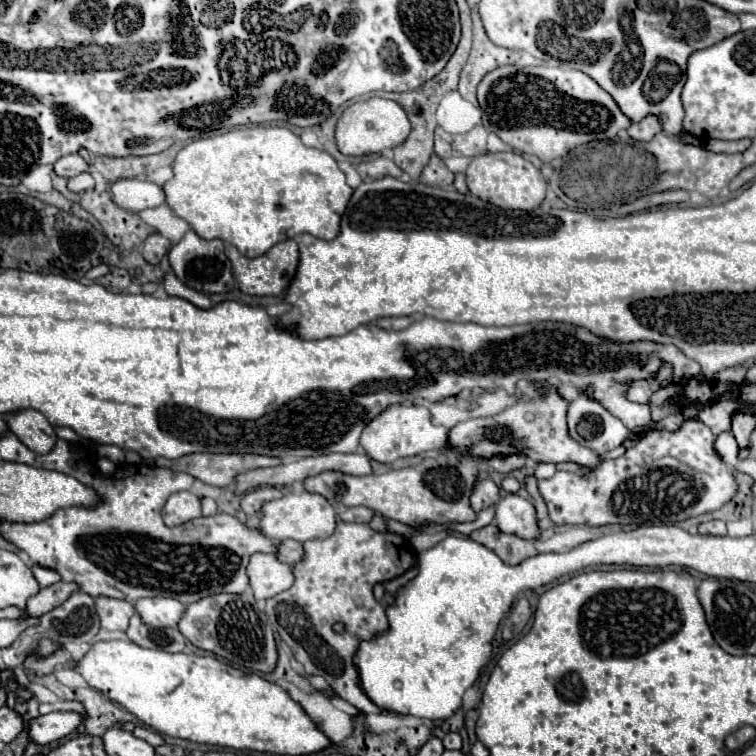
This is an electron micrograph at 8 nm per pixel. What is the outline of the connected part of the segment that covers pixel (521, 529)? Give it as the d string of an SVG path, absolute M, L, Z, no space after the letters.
M505 494L497 502L495 520L497 528L505 534L515 534L525 540L535 540L539 534L535 506L531 500L525 500L519 494Z

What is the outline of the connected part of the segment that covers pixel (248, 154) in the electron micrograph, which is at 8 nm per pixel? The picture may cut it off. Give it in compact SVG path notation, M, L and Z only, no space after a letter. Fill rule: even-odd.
M257 126L195 140L177 154L173 172L175 176L163 186L163 190L167 204L175 210L175 214L187 220L201 238L231 242L243 256L249 258L261 256L273 244L299 234L333 240L353 194L353 188L345 182L345 174L331 154L307 148L297 134L283 126Z

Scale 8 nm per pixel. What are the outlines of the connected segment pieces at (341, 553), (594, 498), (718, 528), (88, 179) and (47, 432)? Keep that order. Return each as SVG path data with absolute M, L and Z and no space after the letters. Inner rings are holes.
M339 522L337 530L329 538L309 540L303 546L305 556L293 566L295 584L267 600L265 612L273 630L281 634L293 656L305 666L305 672L309 676L325 678L337 696L353 704L363 714L391 714L377 708L377 704L361 692L353 652L357 652L357 644L361 644L361 640L369 640L369 636L377 636L377 632L385 632L385 628L389 628L385 606L375 600L373 586L389 582L413 568L415 550L411 542L405 538L403 552L403 536L399 534L389 532L387 538L387 532L373 530L371 534L369 524ZM335 622L345 624L345 632L333 632Z
M685 420L677 432L653 430L651 436L653 442L649 444L659 446L659 452L653 454L659 454L663 458L645 462L643 456L637 456L635 444L615 460L601 460L597 468L579 468L577 472L559 470L553 478L539 480L539 492L547 502L551 522L583 522L589 526L675 524L691 516L719 510L735 496L735 478L729 470L725 470L723 460L713 448L713 434L703 422Z
M709 520L699 526L699 534L711 534L711 536L727 536L727 524L721 520Z
M83 172L83 174L73 176L73 178L67 180L67 188L71 192L85 192L85 190L89 190L93 186L95 186L95 180L93 180L93 176L89 172Z
M19 410L5 416L9 430L33 452L47 454L55 442L57 434L49 420L37 410Z

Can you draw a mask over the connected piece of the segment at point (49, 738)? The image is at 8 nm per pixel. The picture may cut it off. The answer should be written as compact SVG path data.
M49 712L31 720L29 736L35 744L51 744L73 734L81 722L83 716L79 712Z

